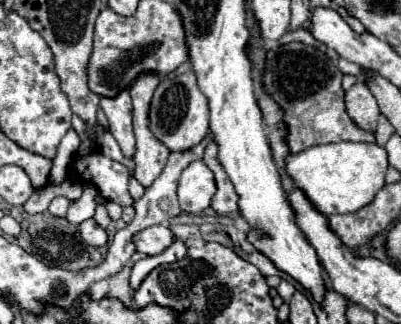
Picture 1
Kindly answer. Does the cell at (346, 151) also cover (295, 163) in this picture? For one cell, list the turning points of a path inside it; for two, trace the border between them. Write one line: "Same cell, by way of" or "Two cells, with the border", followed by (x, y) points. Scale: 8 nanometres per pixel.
Same cell, by way of (344, 148)

